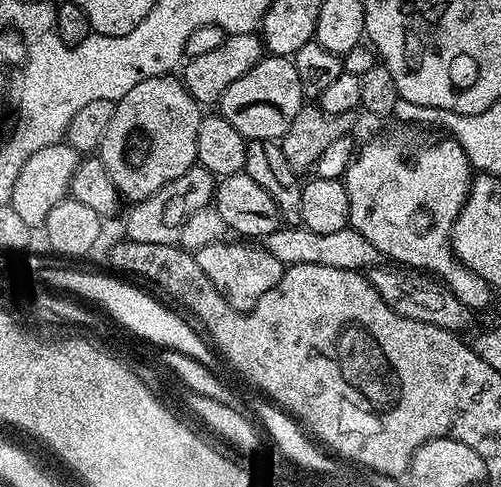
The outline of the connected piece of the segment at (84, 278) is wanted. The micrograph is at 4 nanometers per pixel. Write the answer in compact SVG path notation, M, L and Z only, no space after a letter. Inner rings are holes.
M44 268L44 276L48 281L56 282L57 285L68 286L69 289L80 290L80 293L89 294L95 301L105 303L106 314L113 316L113 321L119 325L125 322L132 326L137 333L151 337L155 341L165 342L167 345L174 345L177 349L182 349L183 355L190 356L192 360L197 360L199 364L205 365L210 370L216 370L219 357L211 348L210 342L206 340L200 332L196 333L183 318L180 312L172 313L165 305L160 305L153 297L148 297L141 289L136 289L133 284L125 279L118 279L116 276L104 277L101 273L84 273L81 269L53 269ZM121 280L121 281L116 281ZM210 349L210 350L209 350Z

